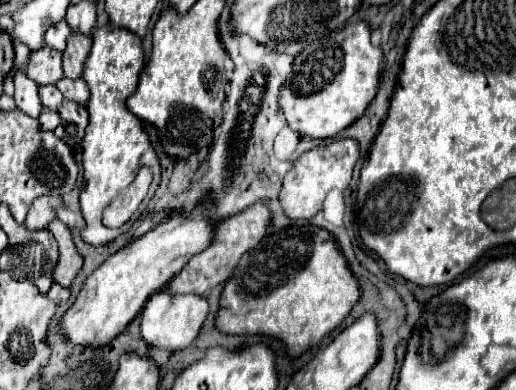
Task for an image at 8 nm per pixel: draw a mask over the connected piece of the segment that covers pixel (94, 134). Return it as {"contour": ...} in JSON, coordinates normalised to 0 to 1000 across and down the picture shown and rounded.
{"contour":[[[202,64],[178,85],[178,100],[182,110],[159,182],[159,197],[167,203],[174,228],[174,254],[167,264],[174,315],[159,356],[163,469],[155,479],[155,536],[167,577],[151,592],[159,618],[167,623],[205,628],[221,618],[240,587],[213,587],[198,572],[202,531],[260,464],[271,428],[295,428],[295,438],[310,438],[310,423],[275,326],[275,310],[244,279],[244,254],[264,228],[271,182],[279,172],[271,95],[256,90],[252,79]]]}

